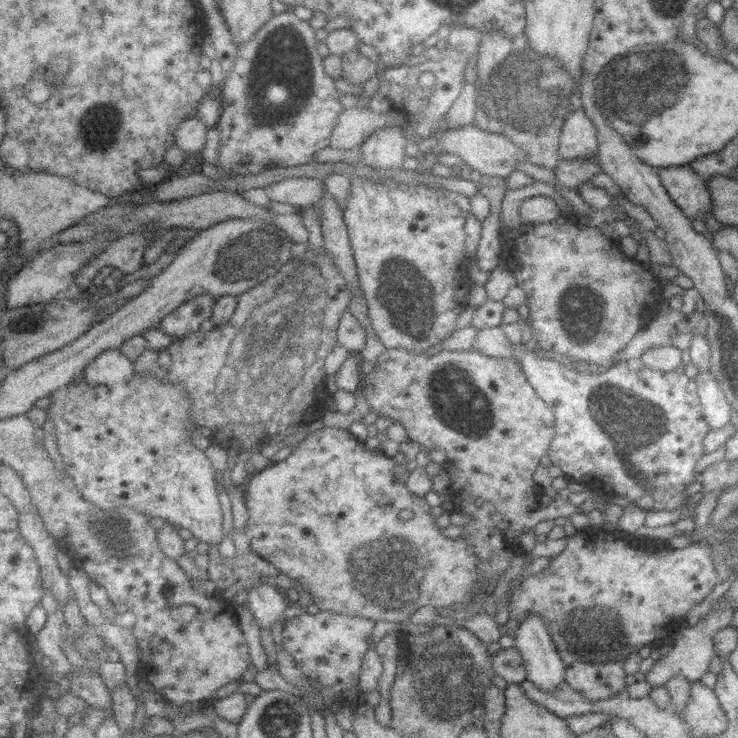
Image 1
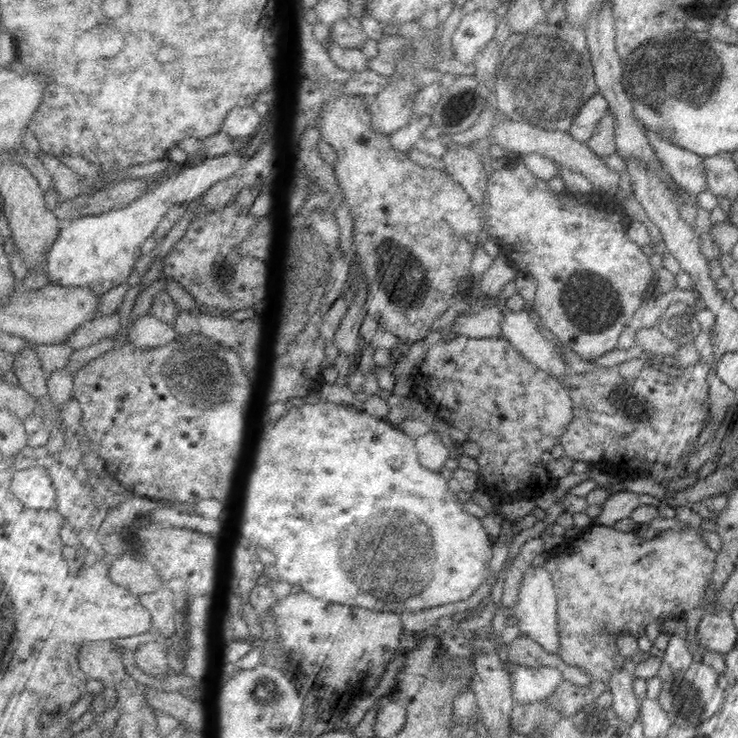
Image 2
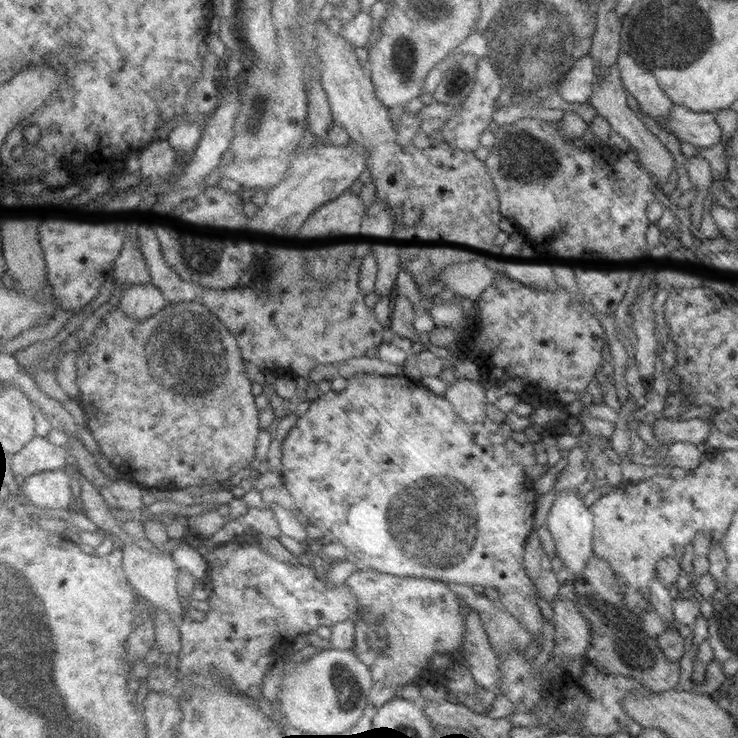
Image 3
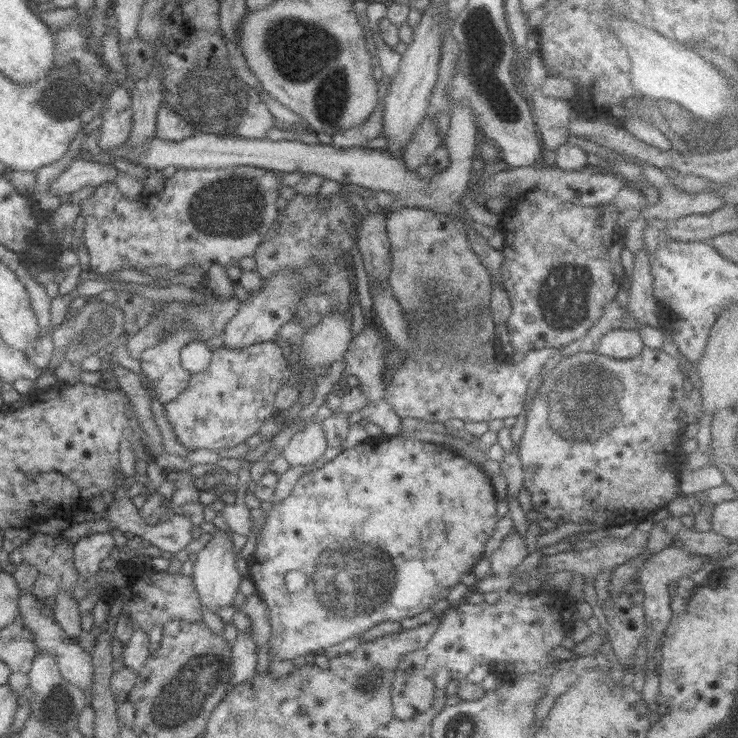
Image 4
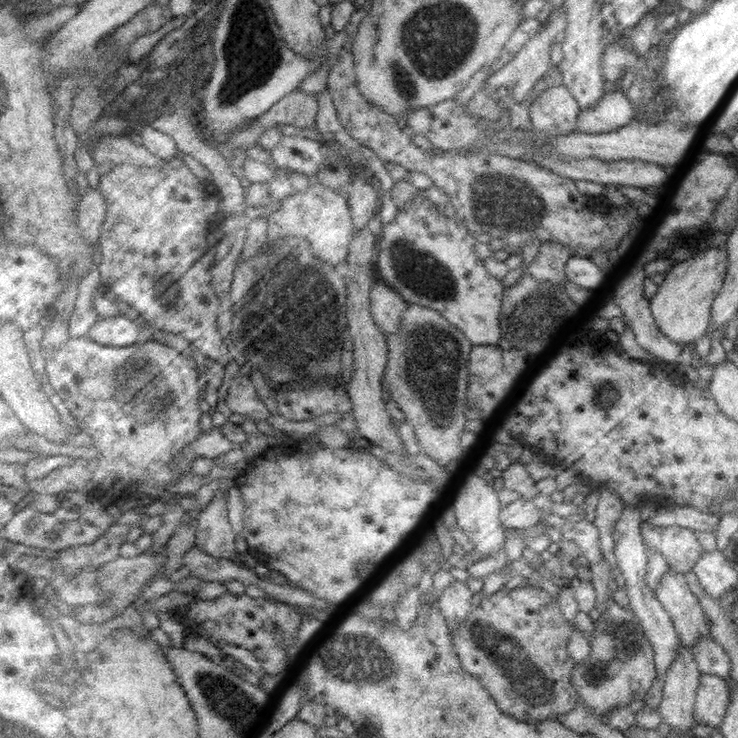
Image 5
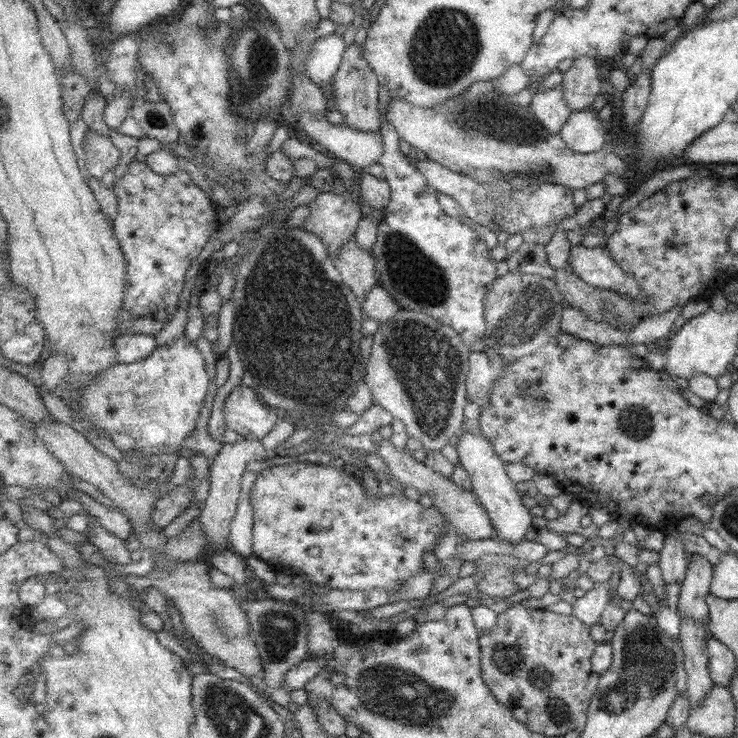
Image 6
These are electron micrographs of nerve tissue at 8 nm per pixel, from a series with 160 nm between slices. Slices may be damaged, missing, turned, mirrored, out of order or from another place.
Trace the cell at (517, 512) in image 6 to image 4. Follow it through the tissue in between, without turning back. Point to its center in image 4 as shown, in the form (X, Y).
(216, 580)

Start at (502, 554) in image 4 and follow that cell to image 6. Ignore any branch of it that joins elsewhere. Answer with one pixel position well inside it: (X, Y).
(230, 465)

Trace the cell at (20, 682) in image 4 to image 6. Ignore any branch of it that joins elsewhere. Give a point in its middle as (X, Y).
(692, 602)

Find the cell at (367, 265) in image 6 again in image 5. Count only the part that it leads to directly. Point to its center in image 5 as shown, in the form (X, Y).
(370, 355)

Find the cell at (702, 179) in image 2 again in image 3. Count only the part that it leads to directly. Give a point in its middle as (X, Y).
(639, 81)

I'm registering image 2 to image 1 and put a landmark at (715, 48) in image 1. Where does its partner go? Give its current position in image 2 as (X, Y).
(737, 38)

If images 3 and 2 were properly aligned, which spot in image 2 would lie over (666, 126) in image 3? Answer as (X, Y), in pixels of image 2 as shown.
(670, 168)

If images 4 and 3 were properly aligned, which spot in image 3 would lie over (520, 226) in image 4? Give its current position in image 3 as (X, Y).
(233, 213)

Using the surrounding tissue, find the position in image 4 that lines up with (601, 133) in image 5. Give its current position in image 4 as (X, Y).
(137, 137)

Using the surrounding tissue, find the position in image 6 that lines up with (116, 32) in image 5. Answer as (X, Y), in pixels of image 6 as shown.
(125, 48)

